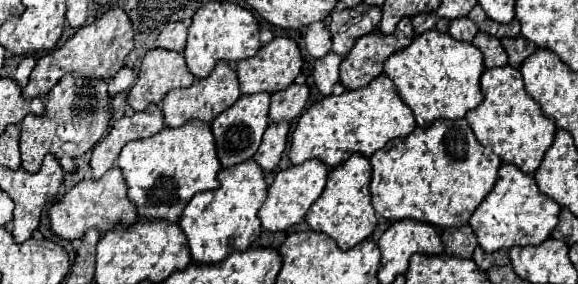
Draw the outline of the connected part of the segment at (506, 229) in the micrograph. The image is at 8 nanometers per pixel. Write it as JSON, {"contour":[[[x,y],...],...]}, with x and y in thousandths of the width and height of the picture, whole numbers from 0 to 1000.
{"contour":[[[867,577],[853,669],[818,746],[811,796],[818,803],[825,852],[839,887],[881,880],[888,866],[933,866],[953,831],[967,746],[967,718],[933,676],[922,620],[905,613],[891,577]]]}

